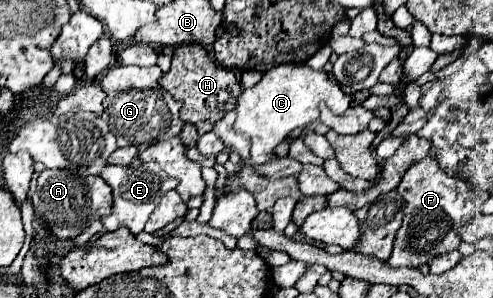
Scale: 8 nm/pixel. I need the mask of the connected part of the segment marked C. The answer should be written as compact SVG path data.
M280 64L264 72L262 80L242 90L236 104L234 130L244 132L252 142L250 164L266 164L274 158L276 146L282 144L294 128L304 128L318 118L318 106L326 104L334 114L344 114L350 106L350 96L342 92L338 82L326 78L324 70L312 70L308 66Z

